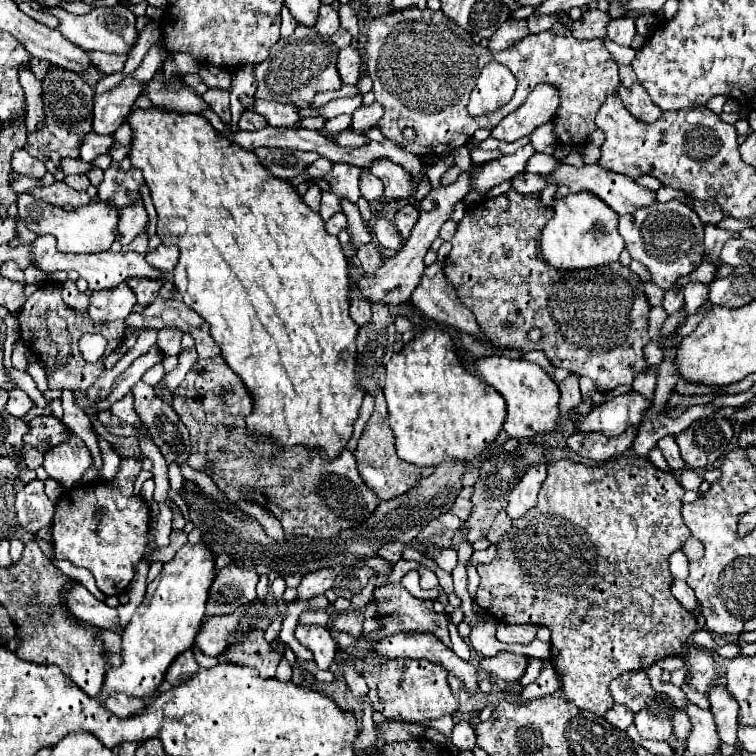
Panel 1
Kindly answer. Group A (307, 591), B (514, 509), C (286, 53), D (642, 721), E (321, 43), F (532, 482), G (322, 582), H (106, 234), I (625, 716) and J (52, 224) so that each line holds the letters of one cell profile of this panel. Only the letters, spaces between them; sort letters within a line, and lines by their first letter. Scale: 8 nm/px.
A G
B F
C E
D
H J
I

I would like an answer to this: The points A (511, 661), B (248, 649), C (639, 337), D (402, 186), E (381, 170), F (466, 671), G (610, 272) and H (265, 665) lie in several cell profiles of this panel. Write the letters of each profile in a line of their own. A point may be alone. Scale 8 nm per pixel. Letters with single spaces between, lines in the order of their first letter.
A
B H
C G
D E
F

